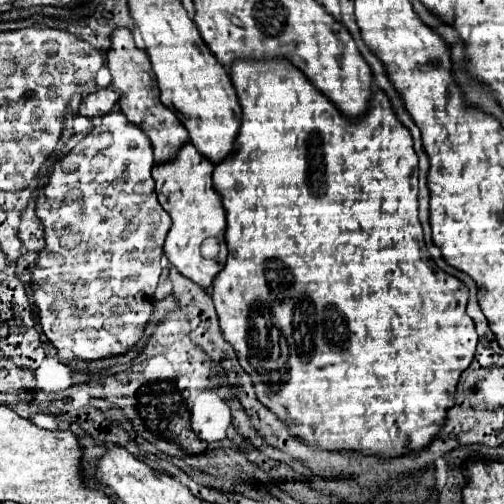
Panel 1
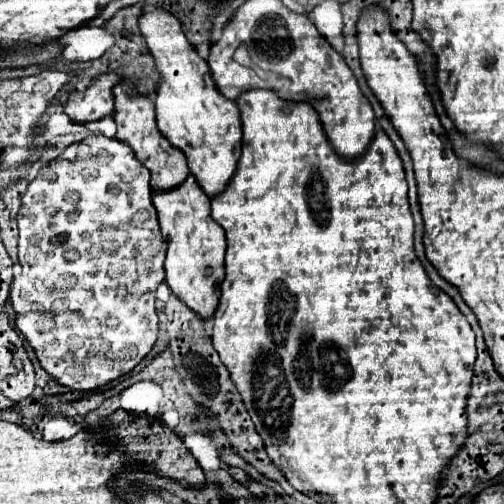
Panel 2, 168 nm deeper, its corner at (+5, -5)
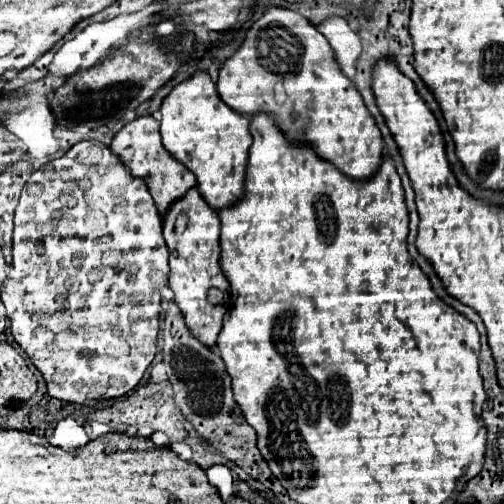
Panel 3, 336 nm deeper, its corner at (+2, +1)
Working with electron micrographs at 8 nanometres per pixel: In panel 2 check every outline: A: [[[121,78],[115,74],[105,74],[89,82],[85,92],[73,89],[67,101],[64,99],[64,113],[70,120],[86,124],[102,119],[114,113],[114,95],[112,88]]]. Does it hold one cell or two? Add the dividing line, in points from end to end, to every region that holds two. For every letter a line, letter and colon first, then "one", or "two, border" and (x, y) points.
A: one

